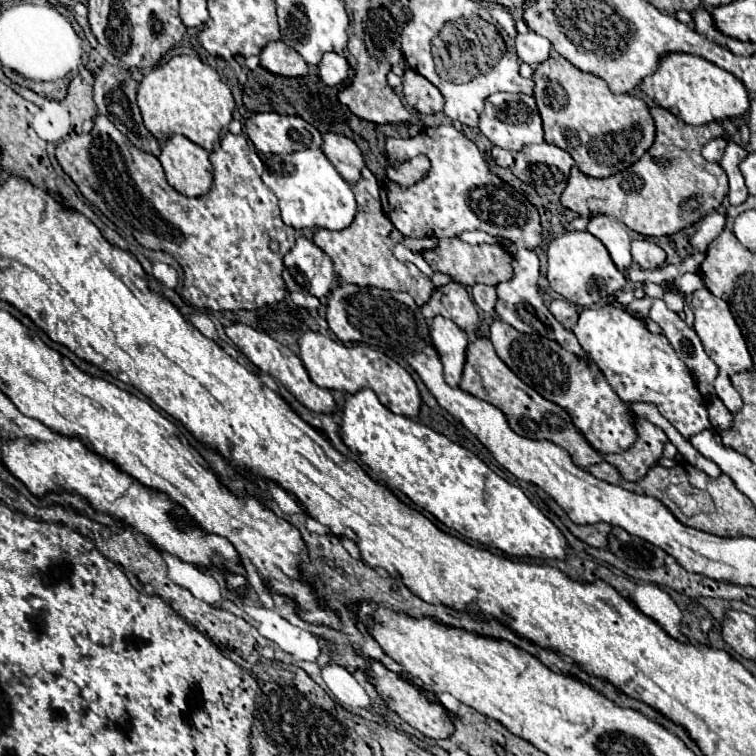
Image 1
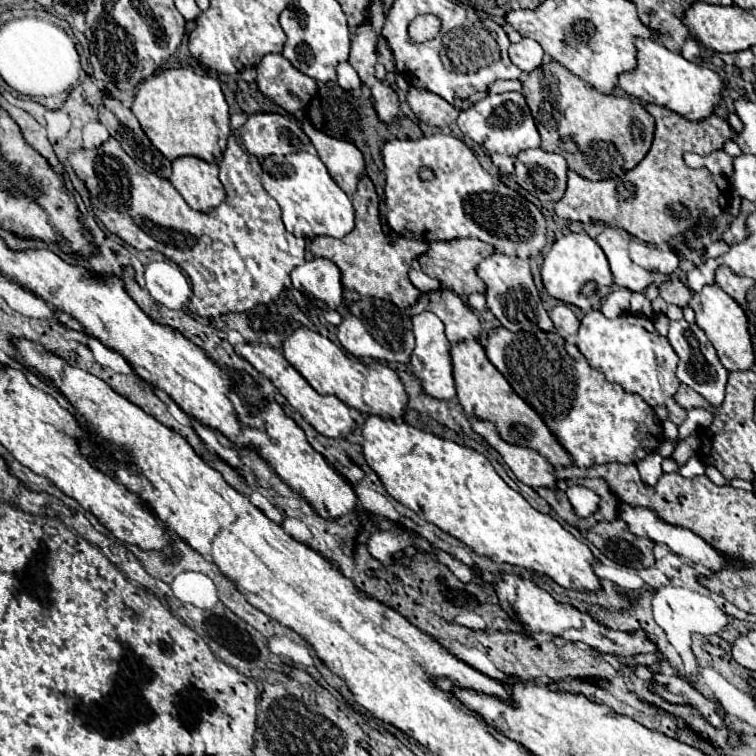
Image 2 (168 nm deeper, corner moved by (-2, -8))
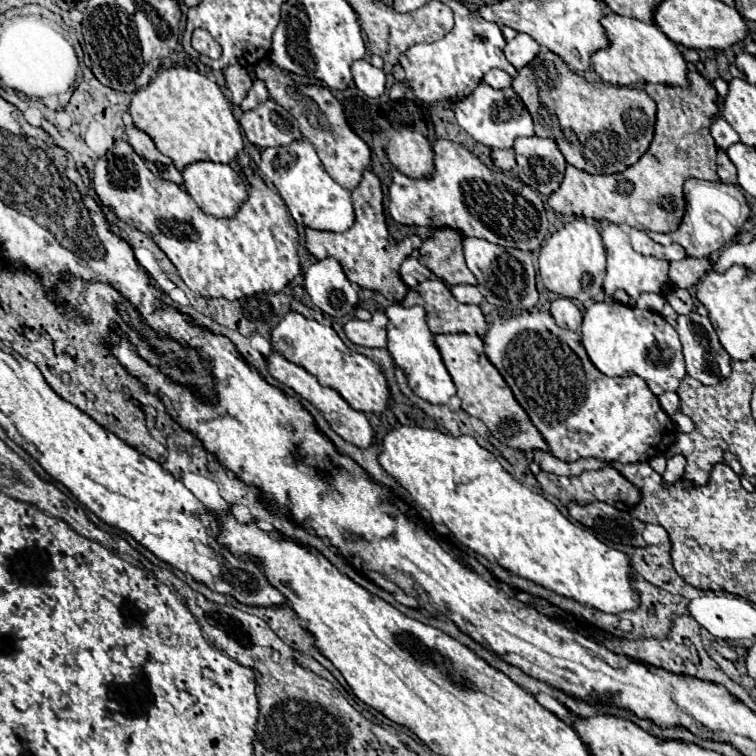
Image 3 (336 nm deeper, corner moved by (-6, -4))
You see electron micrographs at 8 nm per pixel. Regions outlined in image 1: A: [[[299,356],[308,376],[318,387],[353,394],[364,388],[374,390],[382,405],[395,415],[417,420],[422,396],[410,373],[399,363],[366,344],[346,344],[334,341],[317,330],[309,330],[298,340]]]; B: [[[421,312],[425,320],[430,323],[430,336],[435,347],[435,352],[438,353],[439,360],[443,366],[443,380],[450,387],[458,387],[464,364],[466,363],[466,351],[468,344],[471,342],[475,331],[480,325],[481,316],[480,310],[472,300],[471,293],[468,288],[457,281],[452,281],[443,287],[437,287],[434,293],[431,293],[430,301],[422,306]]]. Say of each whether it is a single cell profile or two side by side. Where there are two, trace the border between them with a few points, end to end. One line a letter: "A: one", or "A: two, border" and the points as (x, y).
A: one
B: two, border (428, 321), (436, 315), (444, 316), (459, 327), (467, 330), (472, 336)

